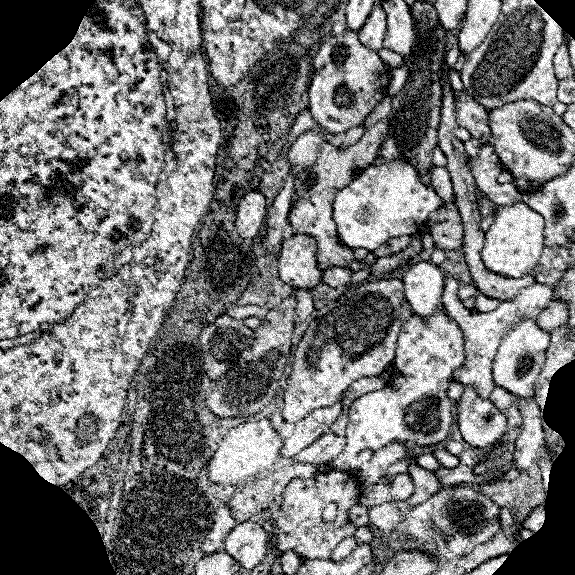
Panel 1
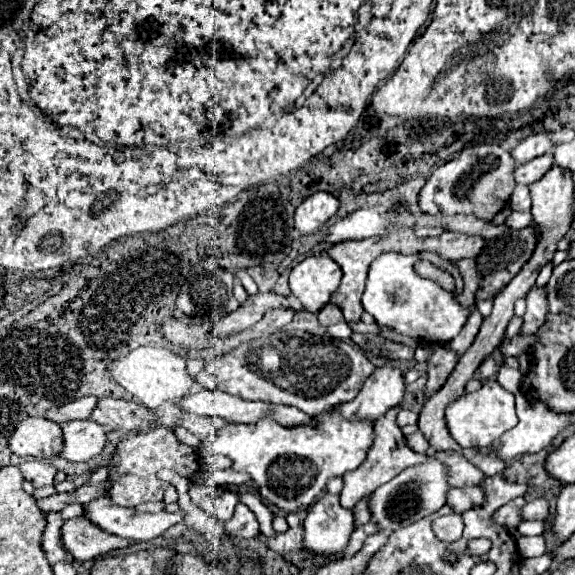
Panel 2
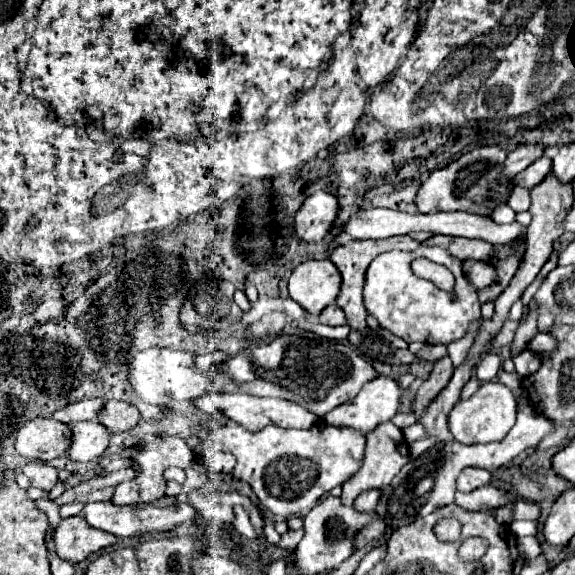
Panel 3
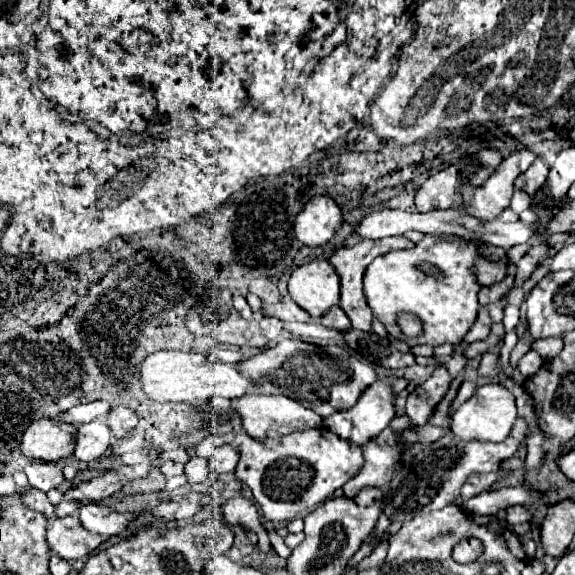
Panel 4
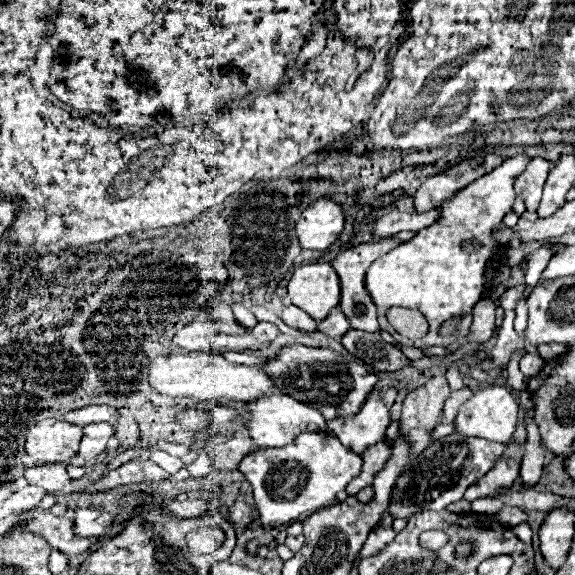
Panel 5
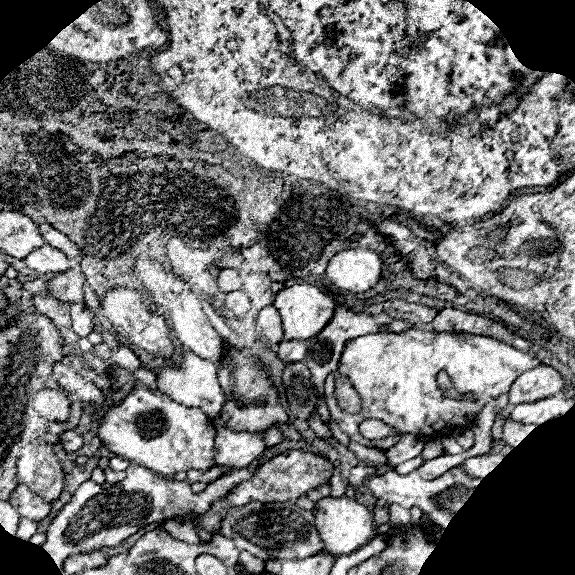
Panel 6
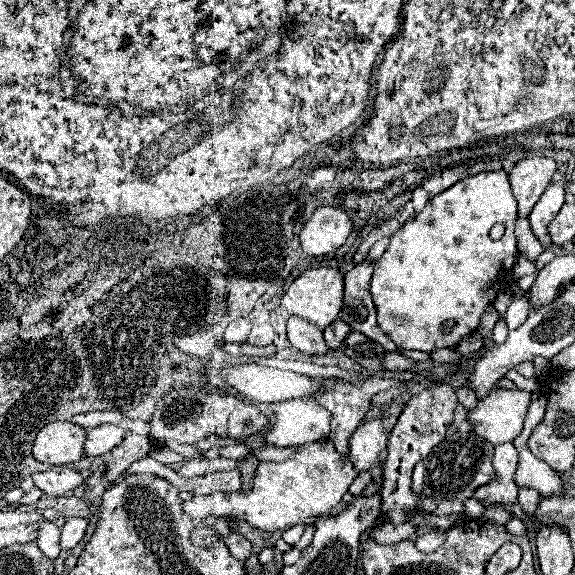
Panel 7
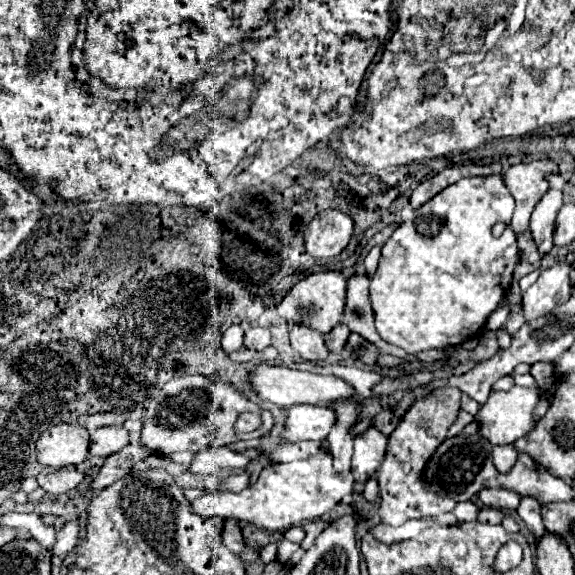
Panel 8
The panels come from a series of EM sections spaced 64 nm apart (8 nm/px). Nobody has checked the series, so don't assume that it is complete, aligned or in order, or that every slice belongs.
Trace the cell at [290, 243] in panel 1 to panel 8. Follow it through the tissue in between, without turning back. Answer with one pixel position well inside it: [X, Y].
[319, 301]

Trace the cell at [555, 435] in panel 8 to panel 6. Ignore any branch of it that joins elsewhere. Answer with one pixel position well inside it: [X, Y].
[414, 558]

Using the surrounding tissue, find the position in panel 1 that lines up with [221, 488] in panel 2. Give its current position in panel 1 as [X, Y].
[383, 476]

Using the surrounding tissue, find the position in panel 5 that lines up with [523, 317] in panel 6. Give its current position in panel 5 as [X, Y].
[475, 142]

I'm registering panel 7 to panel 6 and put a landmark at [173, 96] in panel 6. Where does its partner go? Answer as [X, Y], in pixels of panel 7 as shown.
[71, 233]

